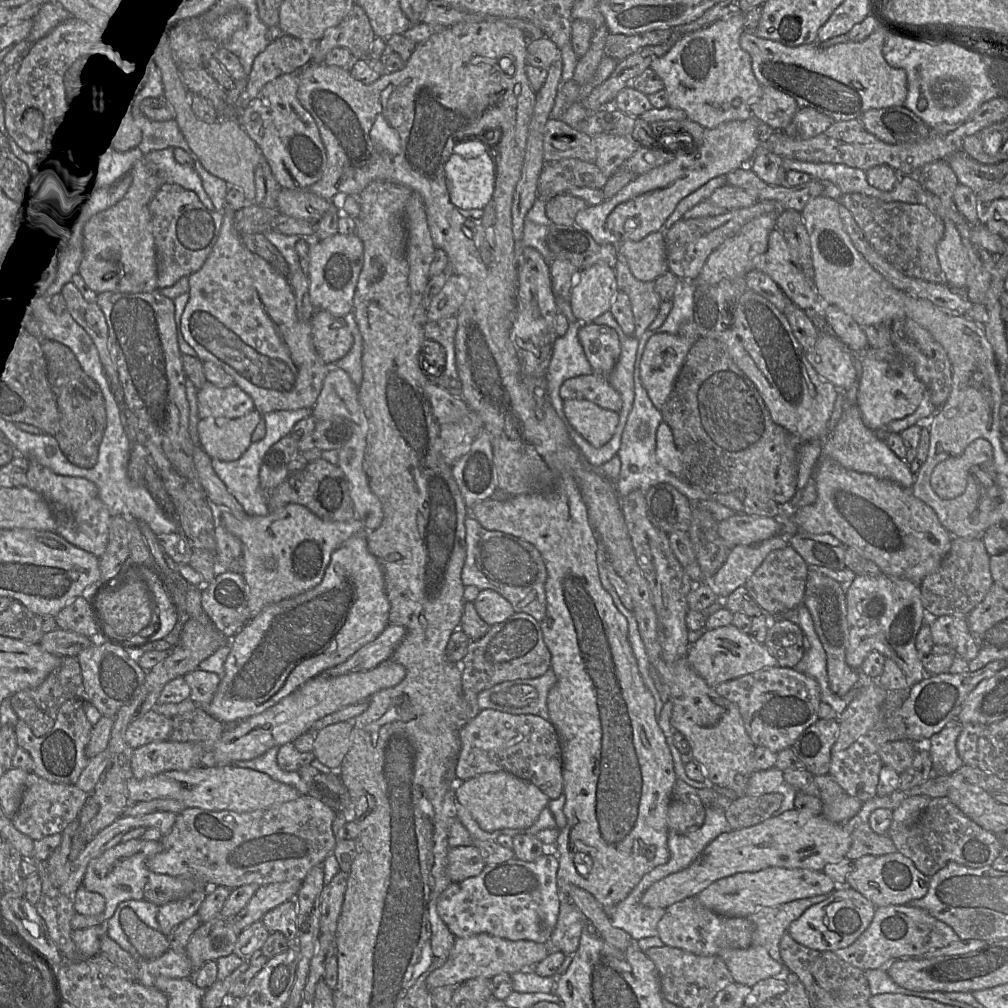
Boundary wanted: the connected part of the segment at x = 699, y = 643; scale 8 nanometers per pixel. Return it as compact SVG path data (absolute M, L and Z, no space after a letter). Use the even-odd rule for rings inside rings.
M732 624L705 629L702 636L689 647L686 658L694 671L713 688L728 680L778 665L764 643L757 642L750 634L740 631Z

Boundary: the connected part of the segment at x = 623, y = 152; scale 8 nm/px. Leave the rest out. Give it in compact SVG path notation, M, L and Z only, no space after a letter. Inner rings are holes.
M609 133L596 134L593 137L596 148L594 163L609 178L641 146L632 136L619 136Z

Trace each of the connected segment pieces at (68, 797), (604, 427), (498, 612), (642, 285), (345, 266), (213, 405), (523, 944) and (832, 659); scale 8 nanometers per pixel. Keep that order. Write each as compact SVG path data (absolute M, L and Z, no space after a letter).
M29 772L25 782L21 804L11 821L21 833L33 840L62 833L77 817L88 797L89 794L76 785L53 783L37 776L33 772Z
M585 399L565 400L563 410L570 425L594 448L611 440L619 422L619 413Z
M490 590L480 591L472 604L479 618L489 626L502 623L515 613L507 600Z
M618 251L617 258L614 270L618 291L627 294L630 299L635 324L634 336L639 339L656 318L661 299L653 281L638 280L630 271L626 258Z
M336 233L309 246L309 296L315 309L344 317L353 310L353 298L363 266L363 243L355 234Z
M209 381L197 390L197 404L200 419L235 419L255 409L252 398L238 385L219 388Z
M485 933L456 938L446 963L426 979L429 991L434 988L462 983L476 978L493 979L499 974L533 971L533 967L551 952L549 944L532 941L508 941Z
M809 568L802 605L809 610L814 629L826 652L830 689L837 695L845 695L859 684L859 670L846 663L848 622L845 588L838 581Z

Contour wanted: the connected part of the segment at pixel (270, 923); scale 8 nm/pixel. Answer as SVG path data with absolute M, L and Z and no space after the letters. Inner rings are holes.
M294 899L271 909L264 914L261 921L270 933L281 932L292 946L296 946L297 905Z

